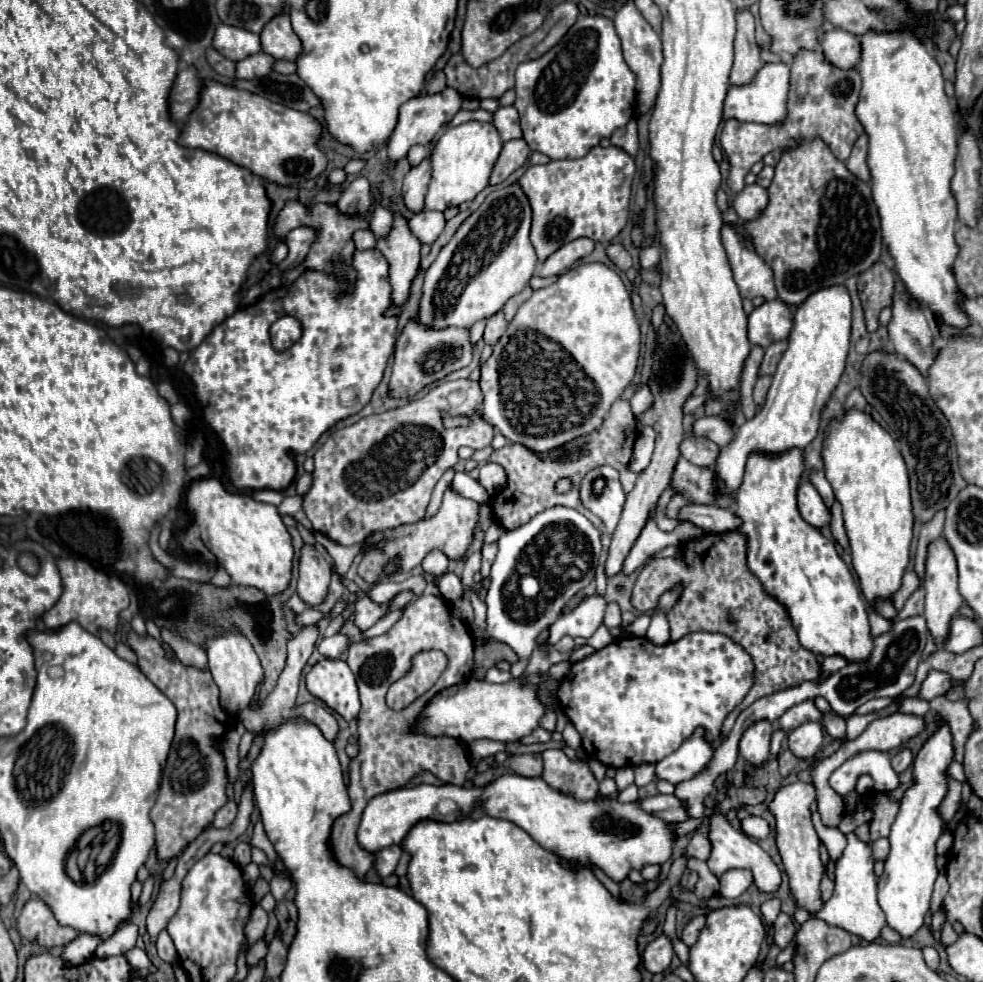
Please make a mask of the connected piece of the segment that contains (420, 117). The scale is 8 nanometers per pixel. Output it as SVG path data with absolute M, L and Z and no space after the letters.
M447 87L445 91L441 91L437 95L421 95L421 97L415 97L411 101L403 103L399 107L399 121L395 125L393 135L389 137L389 143L387 143L389 163L403 159L413 145L429 145L437 137L443 123L447 123L461 109L461 101L463 101L461 95L455 89Z

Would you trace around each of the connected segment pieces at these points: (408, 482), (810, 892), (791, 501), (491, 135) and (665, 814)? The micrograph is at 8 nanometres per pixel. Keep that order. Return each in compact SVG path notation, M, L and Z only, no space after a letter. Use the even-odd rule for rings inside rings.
M459 379L459 381L447 381L435 389L431 389L425 397L417 399L417 401L411 401L407 403L405 407L399 407L399 409L391 409L391 411L385 411L381 415L369 415L369 417L363 417L359 419L357 423L349 425L349 427L343 427L339 431L333 431L329 435L329 439L317 449L315 453L315 471L313 471L313 485L311 489L303 495L303 511L307 515L307 519L313 523L313 529L323 533L325 537L329 537L331 541L337 541L339 545L353 545L353 543L359 543L363 541L367 535L371 535L373 531L377 531L379 527L383 529L393 529L393 527L399 527L399 525L405 525L405 523L415 523L419 519L425 517L425 509L429 505L429 499L431 499L431 493L433 493L433 487L437 485L437 481L441 479L441 475L445 473L445 469L449 467L455 467L457 463L457 451L459 447L471 447L471 449L485 449L487 445L491 445L493 441L493 429L491 425L487 425L487 421L483 421L483 417L479 417L479 405L483 403L483 393L479 389L479 385L471 379ZM443 413L451 415L451 417L459 417L459 415L465 415L471 419L469 425L463 425L463 427L453 427L453 429L447 429L443 427Z
M791 783L779 787L771 801L771 811L777 819L777 849L781 853L785 873L789 877L789 887L797 899L797 907L807 911L819 911L823 907L819 897L819 883L823 877L823 865L819 859L819 837L811 823L811 803L815 801L815 787L811 783Z
M791 449L787 453L767 457L751 455L745 467L745 477L735 493L737 511L741 519L737 533L747 537L747 567L761 581L763 589L775 597L789 613L791 623L799 635L799 643L823 657L843 655L847 661L865 661L873 649L873 637L869 635L869 621L865 601L859 595L855 579L843 559L837 555L835 545L821 535L819 529L803 521L797 509L797 487L803 475L803 451Z
M467 121L457 127L449 127L435 141L431 149L431 183L425 197L425 209L445 211L447 207L457 207L465 201L473 201L485 187L491 175L491 169L501 153L501 137L493 123Z
M655 795L641 801L643 809L647 813L653 813L669 823L681 823L687 821L687 809L683 809L683 801L679 801L675 795Z

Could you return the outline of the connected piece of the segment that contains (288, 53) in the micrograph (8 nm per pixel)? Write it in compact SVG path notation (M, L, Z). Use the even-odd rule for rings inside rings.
M279 13L275 15L259 33L261 35L261 47L275 59L289 59L295 61L301 51L301 41L295 35L289 15ZM267 43L267 47L265 47Z

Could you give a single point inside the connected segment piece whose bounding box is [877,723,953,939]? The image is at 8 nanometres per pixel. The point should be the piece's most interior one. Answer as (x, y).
(904, 890)

